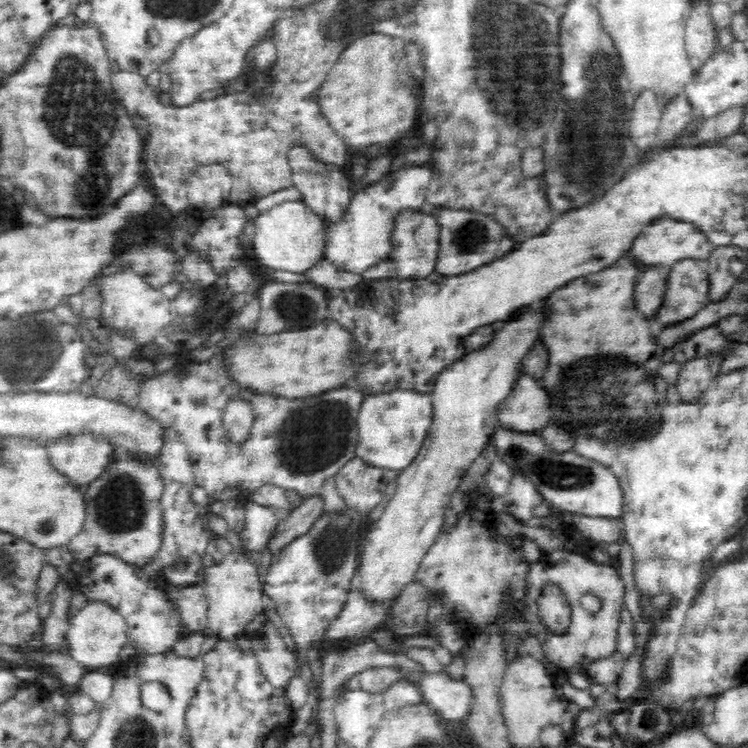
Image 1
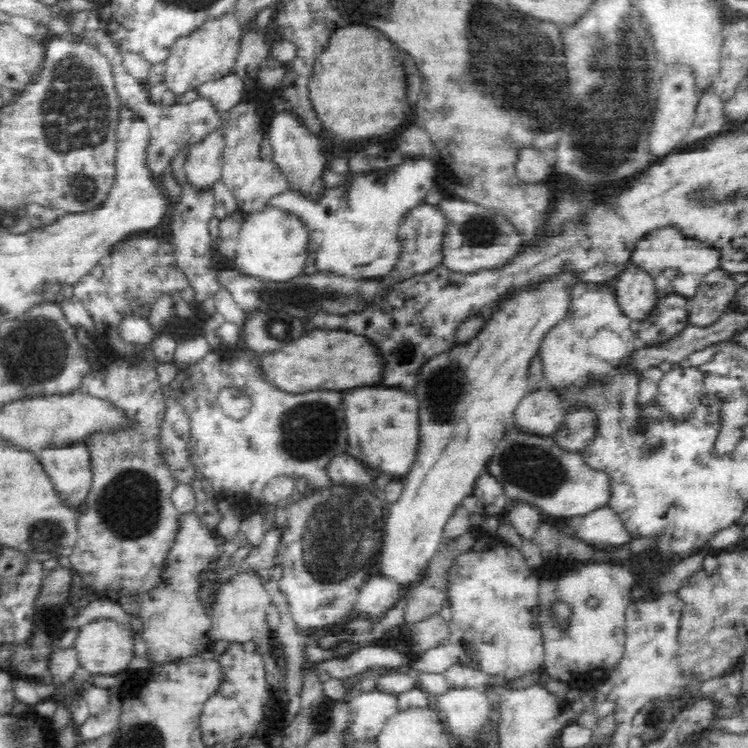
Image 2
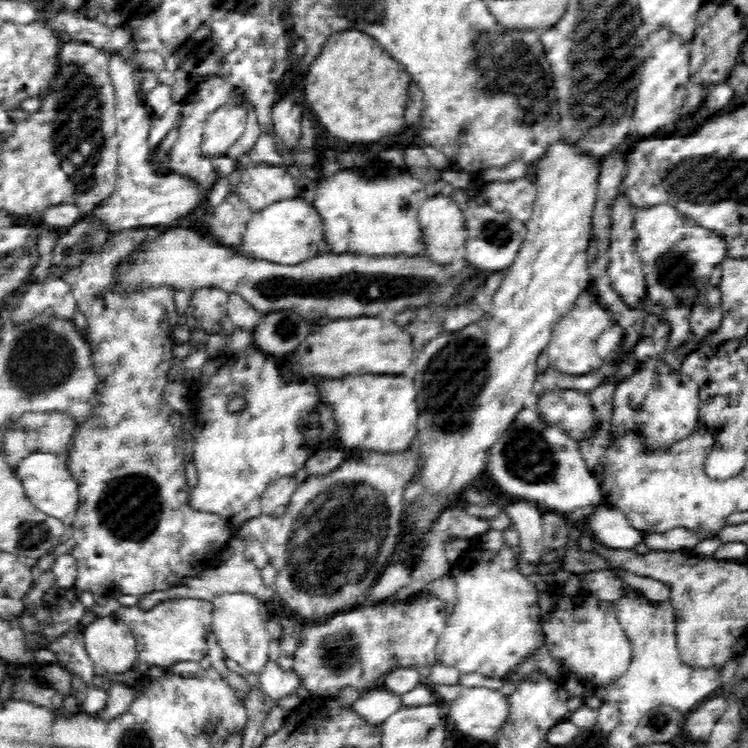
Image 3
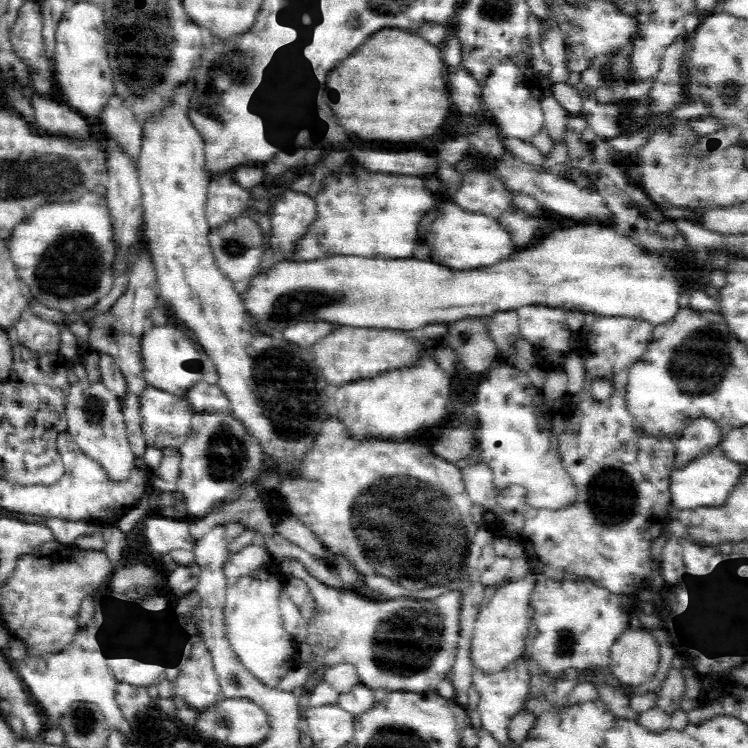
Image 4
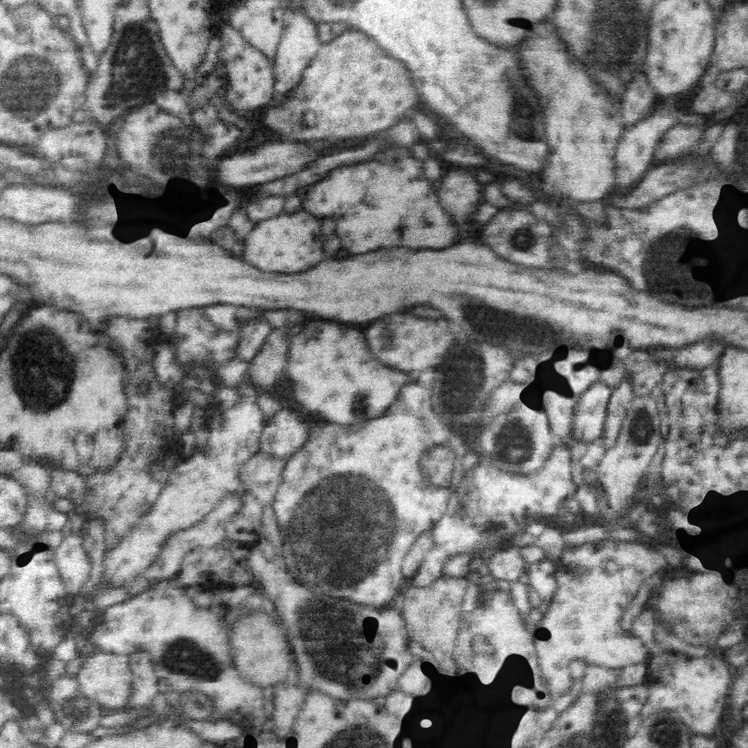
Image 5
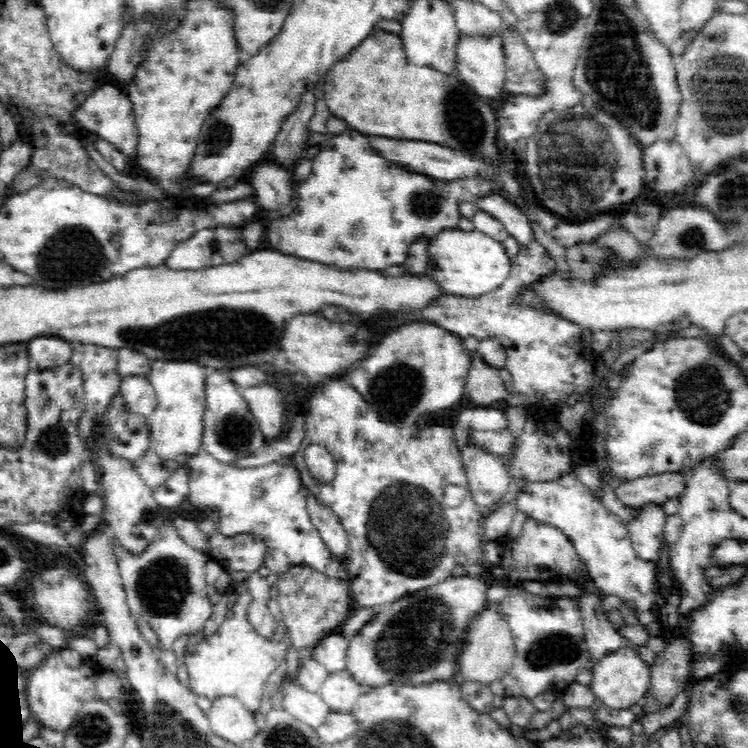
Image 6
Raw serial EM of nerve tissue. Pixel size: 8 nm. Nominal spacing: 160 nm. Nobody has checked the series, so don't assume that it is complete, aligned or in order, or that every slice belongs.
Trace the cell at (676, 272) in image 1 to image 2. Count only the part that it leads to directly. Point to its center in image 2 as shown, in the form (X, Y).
(670, 317)

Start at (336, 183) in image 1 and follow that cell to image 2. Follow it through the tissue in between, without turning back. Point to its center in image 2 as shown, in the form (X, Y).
(300, 157)

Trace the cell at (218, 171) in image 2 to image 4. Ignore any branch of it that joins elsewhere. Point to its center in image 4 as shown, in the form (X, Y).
(512, 93)

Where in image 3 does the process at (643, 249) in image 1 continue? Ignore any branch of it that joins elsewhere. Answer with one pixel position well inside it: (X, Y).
(679, 259)

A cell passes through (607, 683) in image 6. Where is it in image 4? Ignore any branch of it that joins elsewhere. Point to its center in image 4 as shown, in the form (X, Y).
(634, 658)

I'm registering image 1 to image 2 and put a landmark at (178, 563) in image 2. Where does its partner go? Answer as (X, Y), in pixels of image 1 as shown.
(172, 563)

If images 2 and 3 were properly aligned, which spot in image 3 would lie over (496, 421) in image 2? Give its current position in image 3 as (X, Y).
(503, 410)

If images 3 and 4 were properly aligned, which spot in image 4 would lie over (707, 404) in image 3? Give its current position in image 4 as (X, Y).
(48, 405)

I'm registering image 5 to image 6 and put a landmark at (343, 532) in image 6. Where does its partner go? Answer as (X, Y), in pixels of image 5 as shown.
(409, 537)

